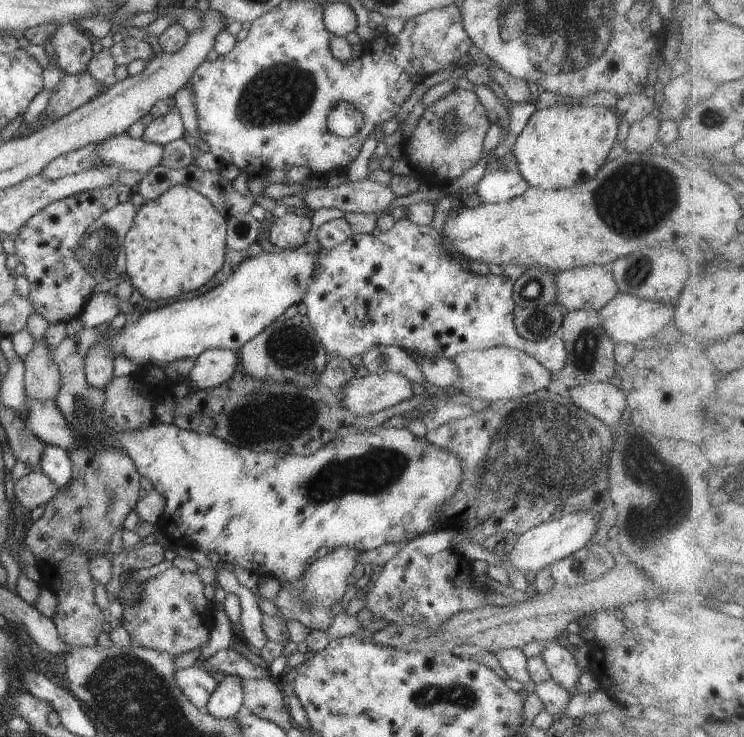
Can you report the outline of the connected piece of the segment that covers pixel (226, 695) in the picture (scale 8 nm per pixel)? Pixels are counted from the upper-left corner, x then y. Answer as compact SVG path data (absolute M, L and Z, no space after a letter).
M228 675L218 680L218 684L203 710L214 718L227 719L235 717L242 704L241 678L238 675Z

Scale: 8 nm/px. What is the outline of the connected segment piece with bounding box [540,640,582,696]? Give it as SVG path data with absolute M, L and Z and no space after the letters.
M549 640L546 649L540 656L544 659L548 670L551 672L551 678L560 686L563 686L571 696L572 691L578 678L582 673L582 669L578 667L574 656L564 644L559 640Z

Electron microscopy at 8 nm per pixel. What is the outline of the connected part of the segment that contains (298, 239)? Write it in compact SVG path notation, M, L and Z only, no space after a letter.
M285 212L281 217L273 220L267 230L267 238L276 250L286 250L304 245L310 228L312 228L311 218L308 216Z

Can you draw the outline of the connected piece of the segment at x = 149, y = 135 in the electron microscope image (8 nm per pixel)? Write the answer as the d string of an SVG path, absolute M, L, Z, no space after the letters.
M176 107L171 112L168 111L165 116L156 118L148 126L145 126L141 139L147 143L166 146L172 140L183 137L184 133L183 120L178 107Z

